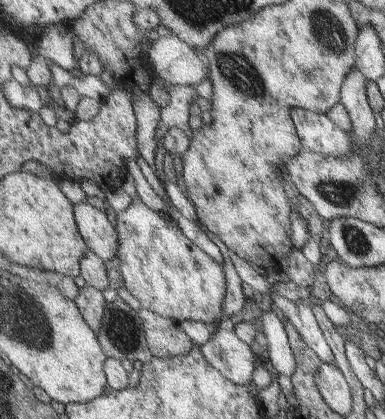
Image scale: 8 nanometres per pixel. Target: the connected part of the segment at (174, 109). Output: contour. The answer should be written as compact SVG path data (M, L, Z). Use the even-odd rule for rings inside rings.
M166 85L166 92L169 94L169 102L162 107L162 124L158 124L158 136L156 142L164 137L170 126L180 128L188 139L193 137L188 127L188 107L198 96L193 87Z

